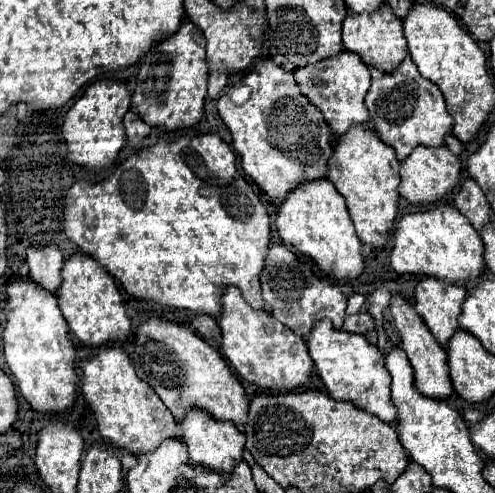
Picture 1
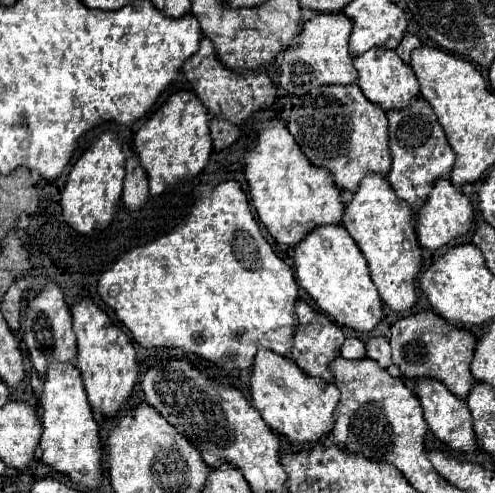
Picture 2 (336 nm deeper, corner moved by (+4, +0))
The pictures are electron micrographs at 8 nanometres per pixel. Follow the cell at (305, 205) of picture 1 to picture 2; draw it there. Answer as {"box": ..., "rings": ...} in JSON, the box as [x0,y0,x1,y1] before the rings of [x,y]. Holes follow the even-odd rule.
{"box":[293,225,381,331],"rings":[[[319,225],[309,231],[293,247],[295,275],[299,285],[313,301],[329,313],[337,325],[347,325],[357,331],[371,331],[381,319],[381,297],[369,277],[369,267],[363,253],[353,243],[343,225]]]}

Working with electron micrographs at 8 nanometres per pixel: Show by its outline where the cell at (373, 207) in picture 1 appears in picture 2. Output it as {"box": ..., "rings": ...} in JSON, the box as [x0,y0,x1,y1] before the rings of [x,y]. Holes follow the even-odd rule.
{"box":[343,173,421,311],"rings":[[[367,173],[353,193],[351,201],[345,203],[343,227],[359,245],[371,271],[371,279],[381,299],[393,311],[405,311],[417,301],[415,281],[421,271],[421,249],[413,229],[413,211],[409,203],[399,199],[381,173]]]}

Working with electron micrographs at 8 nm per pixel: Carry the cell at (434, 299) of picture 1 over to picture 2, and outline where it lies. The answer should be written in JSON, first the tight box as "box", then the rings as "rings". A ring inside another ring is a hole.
{"box":[391,309,475,397],"rings":[[[425,309],[399,319],[391,327],[391,349],[393,363],[401,369],[405,377],[415,379],[421,375],[429,375],[443,381],[445,387],[449,387],[457,397],[469,393],[473,383],[469,365],[475,349],[475,335],[469,329],[449,323],[447,319],[439,317],[433,309]]]}

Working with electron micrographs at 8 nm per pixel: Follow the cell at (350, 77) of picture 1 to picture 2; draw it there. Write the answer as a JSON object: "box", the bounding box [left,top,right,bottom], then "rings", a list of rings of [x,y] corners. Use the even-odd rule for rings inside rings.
{"box":[287,85,391,191],"rings":[[[357,85],[315,87],[297,97],[287,127],[309,161],[329,169],[335,177],[335,185],[341,189],[355,191],[367,171],[385,175],[391,167],[387,115],[379,105],[371,103]]]}

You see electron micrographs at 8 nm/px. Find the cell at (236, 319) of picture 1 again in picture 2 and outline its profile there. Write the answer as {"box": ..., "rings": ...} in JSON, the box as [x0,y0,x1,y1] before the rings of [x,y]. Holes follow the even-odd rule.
{"box":[251,347,339,443],"rings":[[[259,347],[251,365],[251,397],[255,409],[265,423],[287,435],[291,443],[315,443],[333,429],[333,411],[339,401],[339,389],[319,377],[307,375],[293,359],[277,355],[265,347]]]}

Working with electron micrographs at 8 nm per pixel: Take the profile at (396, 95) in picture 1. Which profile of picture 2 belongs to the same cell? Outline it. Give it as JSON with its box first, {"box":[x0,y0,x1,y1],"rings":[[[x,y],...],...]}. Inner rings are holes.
{"box":[387,95,455,211],"rings":[[[421,95],[415,97],[413,103],[409,103],[403,109],[387,111],[387,117],[389,117],[389,151],[391,151],[391,169],[387,173],[387,181],[391,183],[395,193],[403,201],[407,201],[413,211],[417,211],[425,203],[431,191],[431,183],[441,177],[449,177],[455,153],[447,143],[445,131],[437,121],[437,115]]]}

